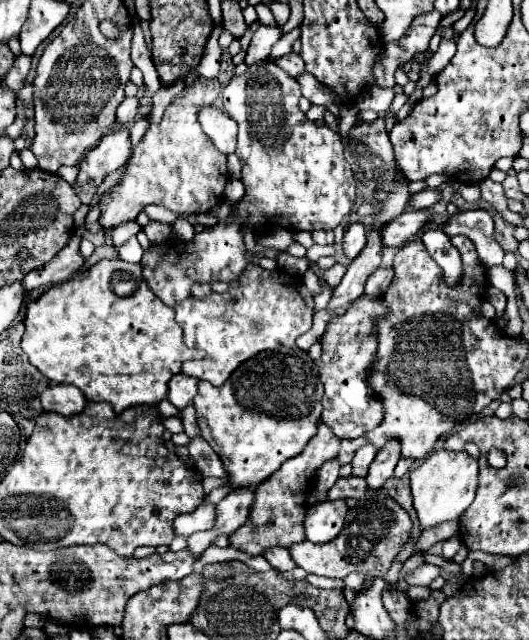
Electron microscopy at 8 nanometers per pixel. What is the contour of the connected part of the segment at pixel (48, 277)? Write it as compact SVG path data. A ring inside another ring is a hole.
M71 236L67 246L61 248L61 252L57 252L57 256L49 264L45 264L45 268L37 268L21 280L25 284L25 288L33 290L33 288L39 288L39 286L61 284L73 272L81 270L81 266L85 264L85 258L79 252L79 242L81 242L79 236Z

